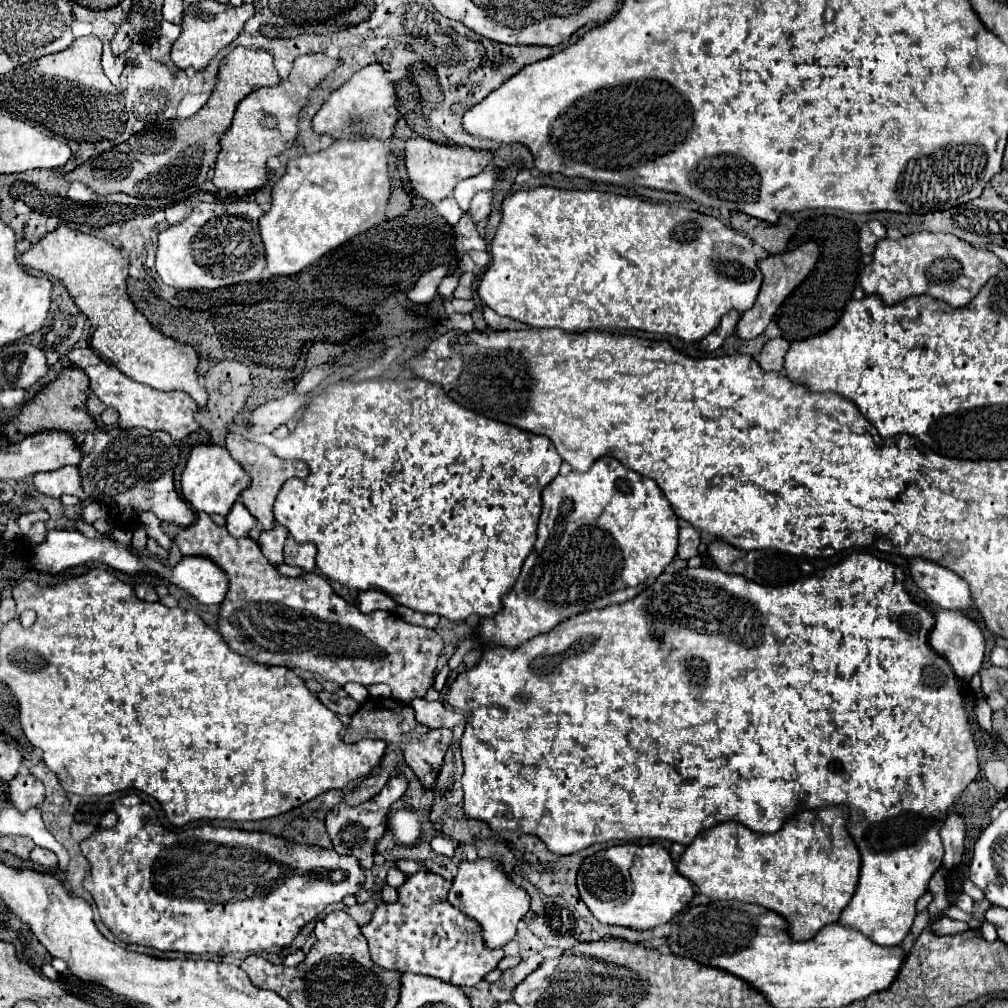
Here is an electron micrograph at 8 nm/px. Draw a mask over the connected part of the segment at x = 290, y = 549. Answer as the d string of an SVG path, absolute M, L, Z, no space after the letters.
M288 538L288 544L284 548L284 564L298 566L304 572L312 572L316 568L314 556L316 548L312 544L298 544L294 538Z

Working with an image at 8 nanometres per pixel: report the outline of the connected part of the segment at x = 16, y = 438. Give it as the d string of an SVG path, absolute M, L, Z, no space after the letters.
M64 368L60 372L60 376L46 386L42 392L38 392L30 402L26 402L22 406L20 416L12 418L6 424L4 434L8 434L12 444L18 444L24 440L24 436L42 432L42 430L58 430L58 432L68 432L70 436L78 438L84 432L94 432L98 430L96 422L92 420L92 416L88 414L88 376L80 370L80 368Z

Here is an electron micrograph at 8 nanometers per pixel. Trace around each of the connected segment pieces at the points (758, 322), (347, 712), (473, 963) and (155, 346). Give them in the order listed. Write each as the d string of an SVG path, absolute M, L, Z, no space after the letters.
M806 242L806 244L802 244L800 248L796 248L792 252L774 254L774 256L768 256L766 260L760 260L758 268L764 272L764 282L762 282L762 288L760 288L760 294L758 294L754 306L750 310L742 312L742 316L738 320L738 326L736 326L738 338L752 340L752 338L760 336L766 330L766 326L770 324L770 320L776 314L778 306L784 302L784 298L812 272L816 260L818 260L818 244L816 242Z
M320 692L318 694L318 698L334 712L334 714L344 714L344 716L352 716L356 710L358 710L358 702L356 700L352 700L352 698L340 698L340 696L336 696L336 694L330 694L330 692Z
M418 872L410 876L398 888L398 896L400 896L398 902L380 904L372 920L362 926L362 932L370 946L372 960L386 970L424 974L424 976L440 978L444 982L452 982L454 986L474 986L484 978L484 974L494 970L498 962L504 958L504 950L484 950L484 946L480 946L480 938L476 938L476 922L464 918L460 910L452 908L450 902L446 900L446 892L448 892L448 880L444 880L438 874Z
M60 226L26 250L22 254L22 264L66 284L68 294L92 324L90 344L94 352L142 384L148 384L156 390L182 390L190 394L200 408L206 406L208 390L198 382L196 350L164 336L136 310L126 292L128 260L118 248L100 238Z

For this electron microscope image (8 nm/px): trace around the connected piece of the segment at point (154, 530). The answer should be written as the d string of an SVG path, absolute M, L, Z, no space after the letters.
M143 512L139 516L139 524L145 528L147 536L158 542L162 548L170 550L174 542L173 540L168 539L166 534L162 532L159 523L158 518L151 512Z

